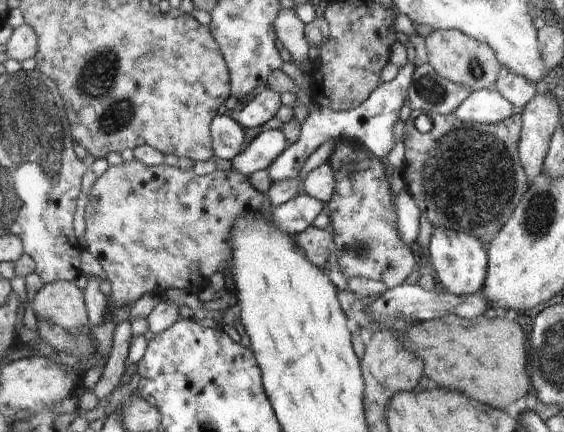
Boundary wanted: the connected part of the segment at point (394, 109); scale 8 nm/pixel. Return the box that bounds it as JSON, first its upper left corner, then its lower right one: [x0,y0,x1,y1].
[268,64,416,182]

